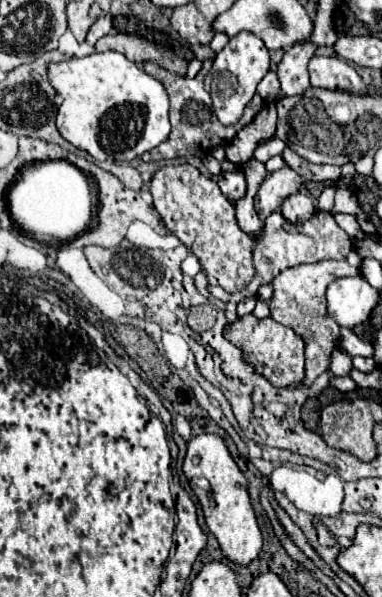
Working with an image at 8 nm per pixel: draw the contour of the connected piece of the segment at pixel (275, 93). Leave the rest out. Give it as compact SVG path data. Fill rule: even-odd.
M269 71L269 73L261 79L261 83L257 85L257 95L259 95L259 97L263 97L263 101L265 101L265 103L271 103L271 101L275 101L275 99L281 95L277 73Z

